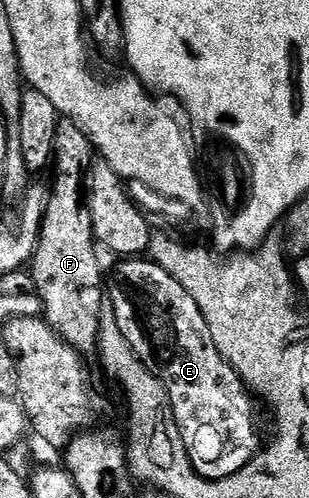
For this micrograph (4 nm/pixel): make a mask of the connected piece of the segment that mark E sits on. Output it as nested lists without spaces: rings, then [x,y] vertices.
[[[133,256],[121,260],[113,279],[107,282],[107,300],[111,307],[114,323],[123,332],[127,344],[135,348],[135,356],[143,364],[147,364],[149,372],[159,378],[167,388],[173,419],[177,422],[179,432],[183,436],[183,444],[193,461],[193,467],[199,476],[218,482],[221,478],[239,472],[262,449],[261,438],[257,435],[257,406],[254,395],[245,381],[235,372],[235,368],[226,360],[219,348],[215,348],[215,340],[211,340],[211,328],[207,328],[207,320],[203,320],[203,312],[199,312],[199,304],[191,300],[191,292],[171,276],[157,262],[145,256]]]

